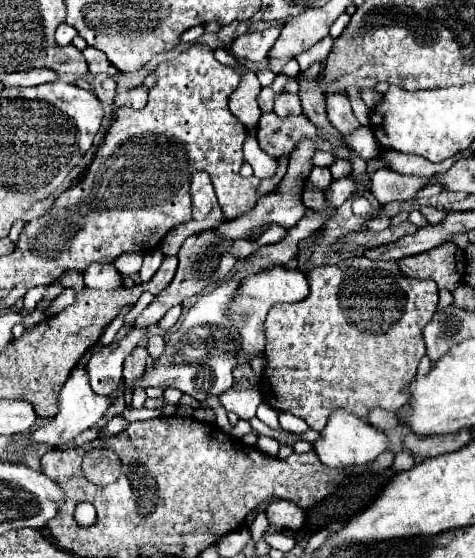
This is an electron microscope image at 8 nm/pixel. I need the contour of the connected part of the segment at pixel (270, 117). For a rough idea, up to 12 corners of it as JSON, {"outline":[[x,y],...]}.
{"outline":[[306,115],[258,121],[260,149],[270,157],[290,155],[304,139],[334,157],[334,145],[318,135]]}

